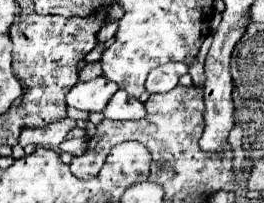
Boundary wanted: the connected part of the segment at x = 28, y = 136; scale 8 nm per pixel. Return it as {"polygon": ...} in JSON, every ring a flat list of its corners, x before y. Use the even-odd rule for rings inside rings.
{"polygon":[[66,117,62,121,50,123,48,127,24,129,20,135,20,145,25,148,28,143,34,143,34,145,52,145,52,149,56,149,66,139,66,133,74,127,76,127,76,121]]}

